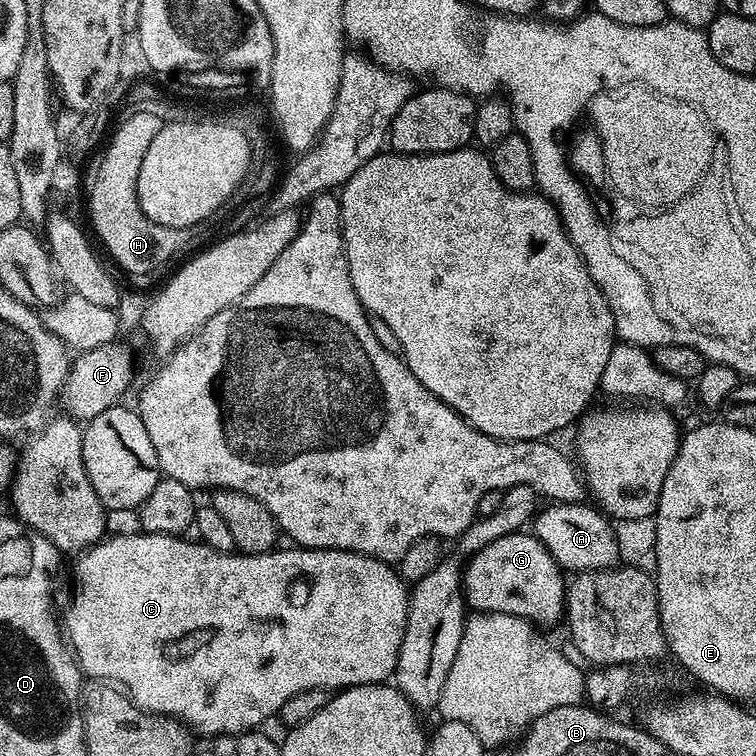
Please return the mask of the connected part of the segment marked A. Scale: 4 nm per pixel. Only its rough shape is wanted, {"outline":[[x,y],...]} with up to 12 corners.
{"outline":[[552,502],[530,528],[572,574],[621,563],[599,507]]}

